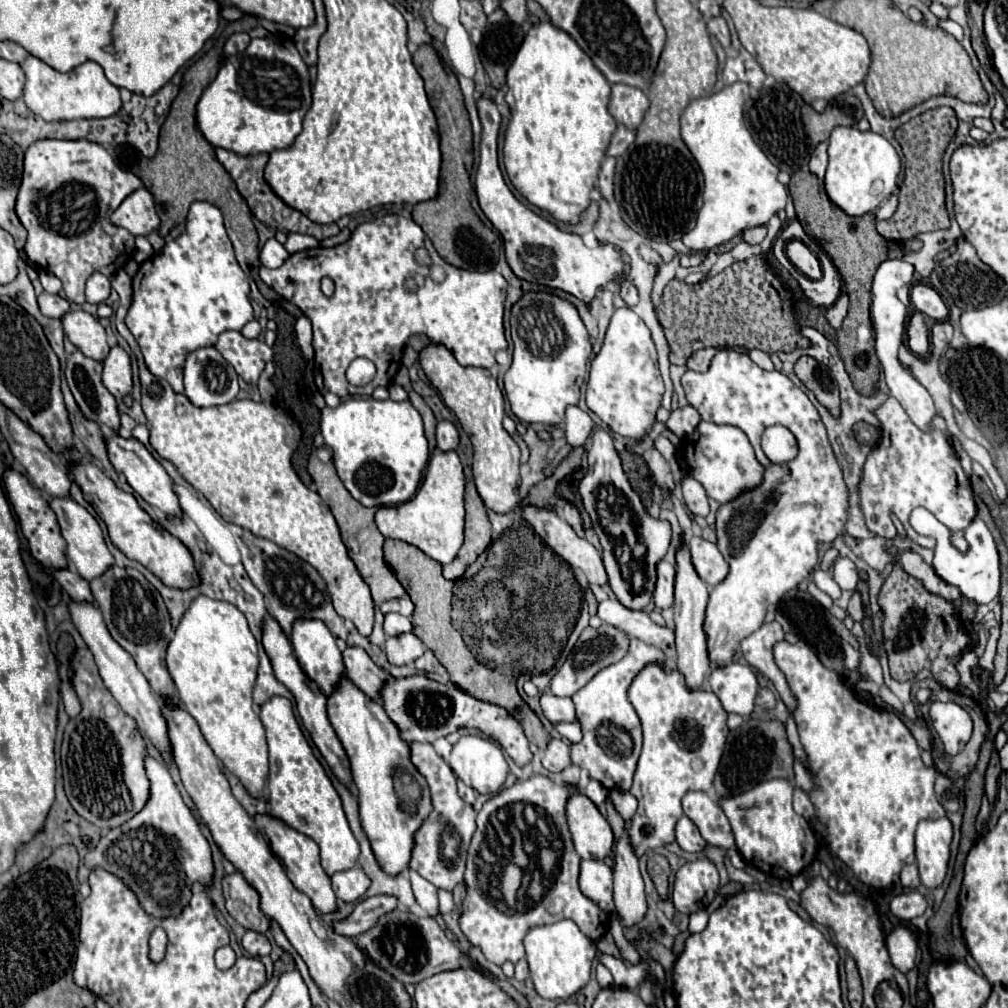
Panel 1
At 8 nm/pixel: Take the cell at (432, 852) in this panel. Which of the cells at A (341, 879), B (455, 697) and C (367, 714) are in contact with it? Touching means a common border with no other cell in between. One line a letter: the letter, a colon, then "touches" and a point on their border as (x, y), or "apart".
A: apart
B: touches (420, 741)
C: touches (431, 801)

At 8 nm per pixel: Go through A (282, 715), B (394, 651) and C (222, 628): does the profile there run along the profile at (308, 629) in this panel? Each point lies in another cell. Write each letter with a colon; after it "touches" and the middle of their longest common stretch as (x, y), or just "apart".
A: apart
B: apart
C: apart

